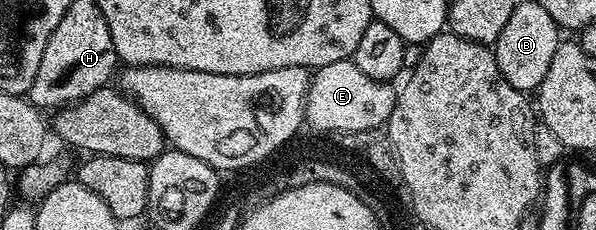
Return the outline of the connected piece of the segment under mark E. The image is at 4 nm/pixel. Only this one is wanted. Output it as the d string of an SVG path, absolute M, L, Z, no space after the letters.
M353 59L341 60L340 62L328 62L328 66L317 69L313 73L310 89L306 95L305 123L311 128L363 130L369 127L381 129L386 121L390 119L392 110L398 101L398 93L393 83L376 78L368 78L360 66L356 66Z

